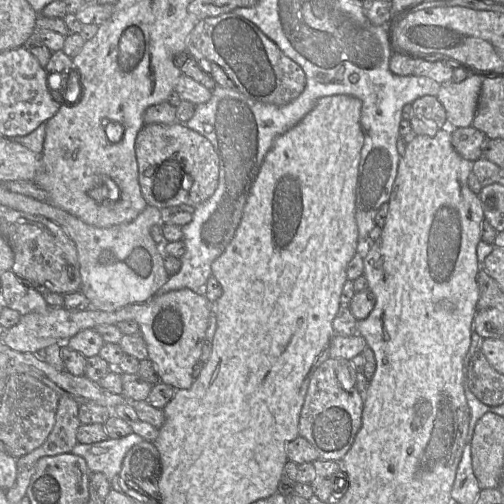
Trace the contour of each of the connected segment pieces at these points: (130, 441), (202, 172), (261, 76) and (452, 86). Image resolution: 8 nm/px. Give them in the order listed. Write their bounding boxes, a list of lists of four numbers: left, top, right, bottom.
[[71,433,144,481],[135,123,219,209],[186,13,305,106],[436,74,483,127]]

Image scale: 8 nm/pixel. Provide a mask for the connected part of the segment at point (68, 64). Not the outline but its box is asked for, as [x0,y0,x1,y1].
[45,50,80,96]

